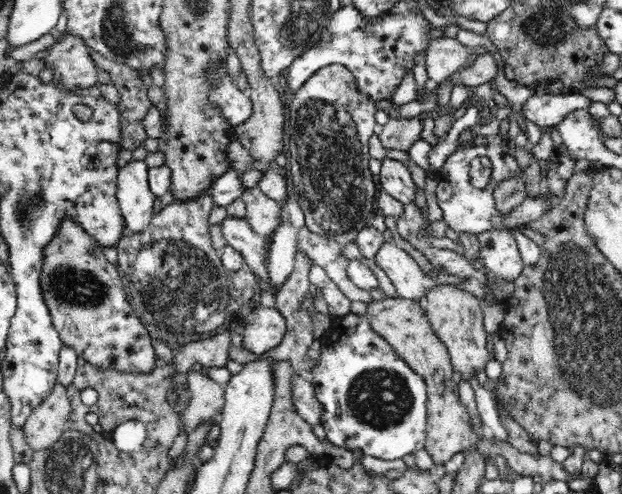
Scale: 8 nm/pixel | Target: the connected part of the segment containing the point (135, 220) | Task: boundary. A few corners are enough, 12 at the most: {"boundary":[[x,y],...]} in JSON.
{"boundary":[[144,160],[117,171],[117,202],[128,234],[145,231],[156,197]]}

